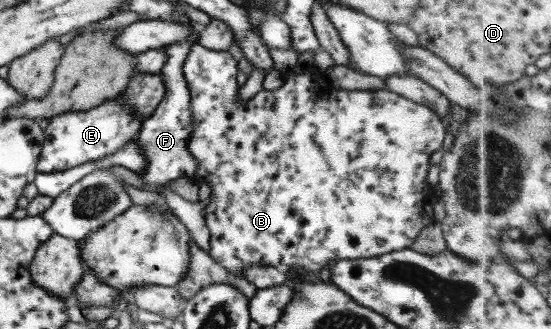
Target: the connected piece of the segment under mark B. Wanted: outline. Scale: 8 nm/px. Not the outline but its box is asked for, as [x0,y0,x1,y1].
[182,43,446,275]

